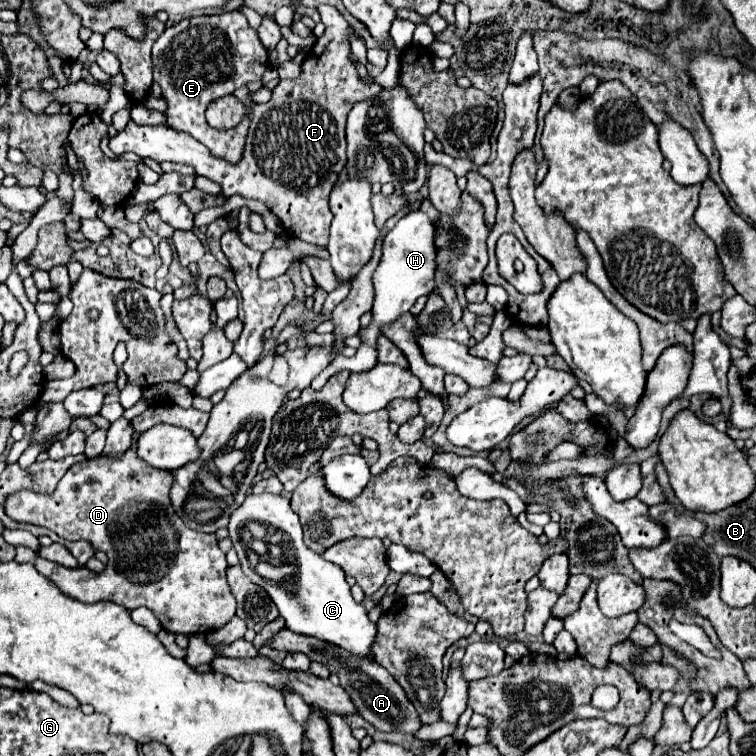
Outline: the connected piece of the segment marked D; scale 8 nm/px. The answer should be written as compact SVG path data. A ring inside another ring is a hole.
M138 432L132 436L132 446L118 458L96 456L74 464L64 478L58 482L52 496L44 496L32 490L18 490L10 494L4 502L6 514L22 524L34 524L52 528L60 538L66 540L90 540L94 550L102 550L108 554L106 568L98 574L88 568L60 568L60 564L52 564L40 556L36 556L26 546L16 546L16 562L30 562L38 568L42 576L52 580L66 596L72 596L86 604L96 604L98 600L118 602L126 610L146 606L160 620L162 628L172 634L204 634L216 628L222 628L236 612L236 600L226 582L226 554L218 548L218 540L214 534L194 532L190 530L172 510L170 488L172 488L172 472L158 470L154 466L144 464L138 454Z

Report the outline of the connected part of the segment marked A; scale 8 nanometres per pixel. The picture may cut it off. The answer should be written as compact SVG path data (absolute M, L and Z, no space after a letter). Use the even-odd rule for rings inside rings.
M288 628L280 630L268 642L264 642L264 646L274 648L278 652L304 652L310 660L316 660L316 662L328 666L328 670L340 678L340 684L352 696L352 702L356 704L358 714L366 722L370 722L374 728L378 728L382 732L400 730L400 732L414 734L422 726L420 718L416 716L416 708L404 696L404 690L400 688L400 684L390 676L388 670L384 670L374 660L352 660L352 656L348 656L348 652L342 652L342 648L330 648L330 644L312 640L312 636L300 636Z

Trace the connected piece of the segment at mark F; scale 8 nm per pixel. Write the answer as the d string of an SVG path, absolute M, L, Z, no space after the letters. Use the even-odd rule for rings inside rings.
M318 6L318 12L326 26L324 36L318 38L312 50L306 54L300 76L292 80L280 80L280 84L272 90L270 102L245 106L236 97L226 95L208 105L206 120L217 130L236 128L244 116L250 118L244 154L238 164L216 158L204 144L186 132L176 132L168 126L138 126L132 120L124 130L110 138L110 148L116 154L134 152L140 158L152 158L158 162L168 160L190 164L198 176L218 182L224 196L240 194L244 198L258 198L266 202L266 206L280 218L288 236L300 238L318 248L326 248L332 222L328 194L338 182L346 164L346 114L356 100L364 100L364 96L376 96L380 90L376 86L364 86L356 68L348 64L348 36L354 34L354 30L348 26L344 16L332 6Z

